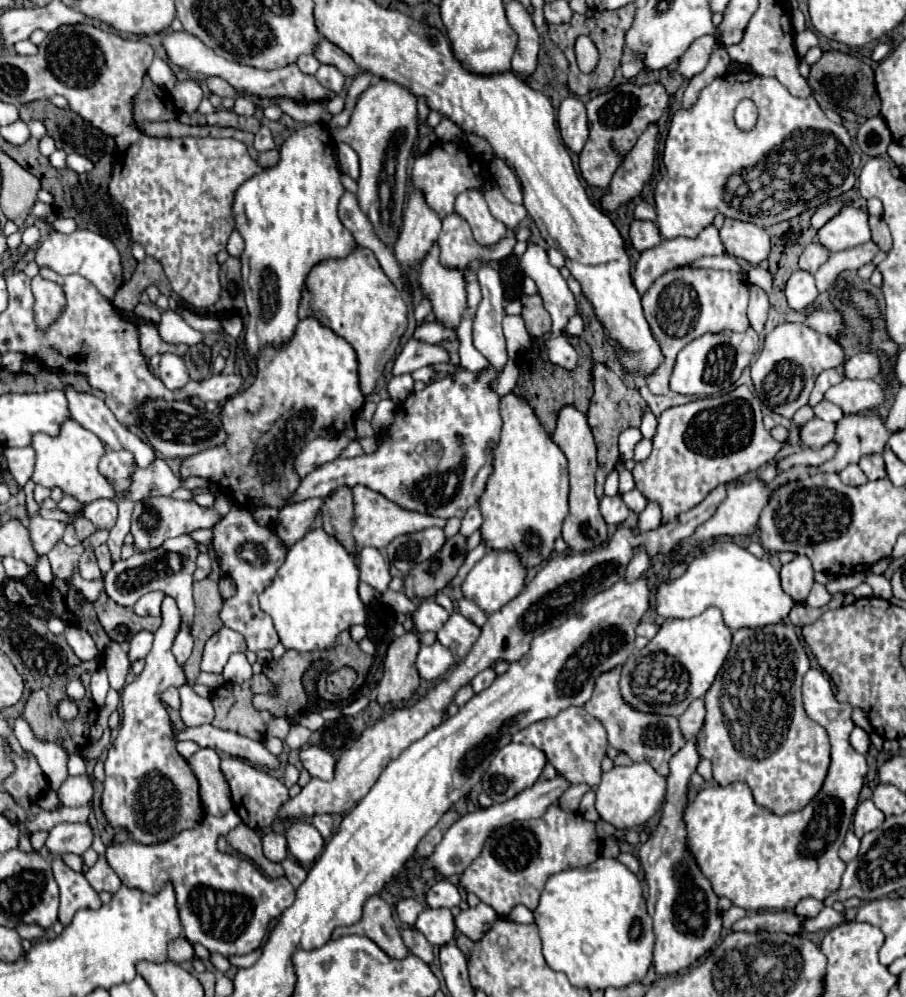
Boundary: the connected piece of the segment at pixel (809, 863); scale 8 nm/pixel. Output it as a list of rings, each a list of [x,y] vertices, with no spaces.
[[[810,669],[804,675],[802,685],[804,709],[812,721],[822,725],[830,735],[832,745],[832,763],[828,769],[828,777],[824,781],[822,791],[810,801],[802,811],[792,815],[772,815],[764,811],[764,807],[756,807],[752,793],[746,783],[732,783],[728,787],[706,787],[684,811],[686,823],[686,845],[692,853],[696,865],[704,873],[704,877],[712,883],[712,889],[718,897],[728,897],[732,905],[742,907],[746,911],[758,909],[778,909],[778,911],[794,911],[796,903],[804,897],[816,897],[824,901],[828,895],[836,893],[840,887],[840,877],[844,873],[846,863],[840,861],[838,849],[844,841],[844,835],[852,823],[852,815],[858,803],[860,789],[864,785],[864,777],[868,771],[864,755],[856,753],[848,743],[848,737],[854,729],[852,723],[852,707],[848,703],[838,703],[828,679],[818,669]]]

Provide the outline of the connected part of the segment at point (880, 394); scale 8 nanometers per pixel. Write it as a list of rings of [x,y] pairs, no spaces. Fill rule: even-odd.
[[[844,379],[836,387],[830,387],[824,399],[838,405],[844,415],[864,413],[884,403],[884,387],[874,379]]]

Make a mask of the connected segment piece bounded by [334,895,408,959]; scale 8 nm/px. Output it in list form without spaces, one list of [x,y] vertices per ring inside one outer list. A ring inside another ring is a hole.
[[[378,895],[368,899],[364,905],[364,915],[356,925],[338,927],[334,931],[334,939],[342,935],[364,935],[372,939],[386,955],[392,955],[392,959],[404,959],[408,955],[408,949],[392,919],[392,911]]]

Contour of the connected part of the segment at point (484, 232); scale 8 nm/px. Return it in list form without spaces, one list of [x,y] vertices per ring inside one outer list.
[[[480,191],[460,193],[456,199],[456,213],[468,221],[474,239],[482,247],[492,247],[508,235],[506,225],[494,219],[492,213],[488,211],[488,205]]]

